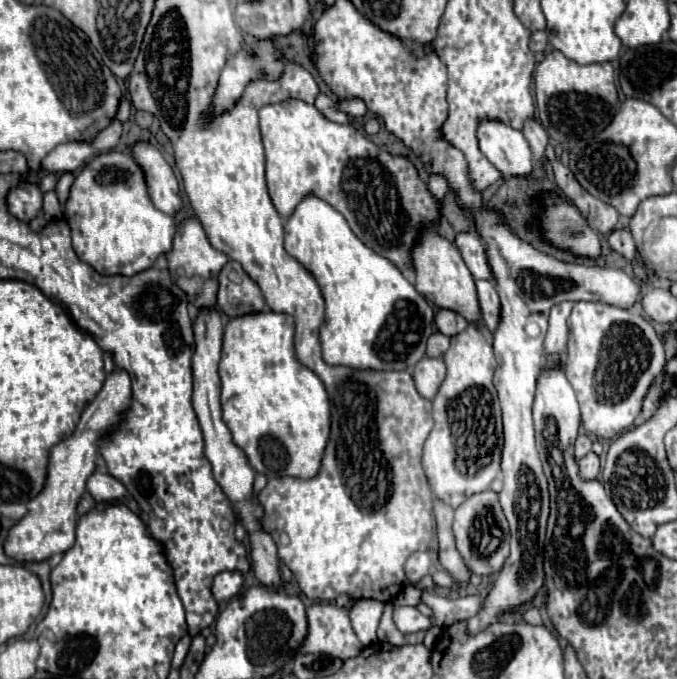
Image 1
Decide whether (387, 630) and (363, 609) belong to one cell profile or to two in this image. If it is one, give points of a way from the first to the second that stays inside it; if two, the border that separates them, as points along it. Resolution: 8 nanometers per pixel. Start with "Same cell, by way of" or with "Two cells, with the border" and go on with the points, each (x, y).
Two cells, with the border (380, 642), (379, 638), (377, 637), (377, 629), (379, 626), (379, 621), (381, 620), (383, 614), (383, 609), (385, 608), (385, 603)

